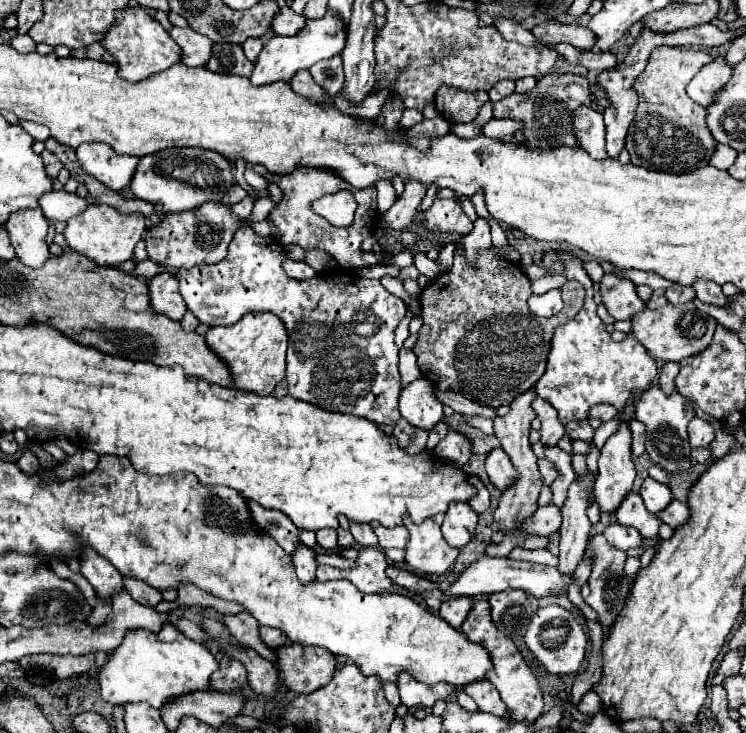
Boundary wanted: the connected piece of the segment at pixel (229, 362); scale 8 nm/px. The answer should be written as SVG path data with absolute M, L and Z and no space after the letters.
M250 312L232 326L212 326L206 332L206 344L228 366L234 388L268 396L274 392L276 384L284 380L284 370L286 370L284 356L286 356L288 336L282 320L276 314Z

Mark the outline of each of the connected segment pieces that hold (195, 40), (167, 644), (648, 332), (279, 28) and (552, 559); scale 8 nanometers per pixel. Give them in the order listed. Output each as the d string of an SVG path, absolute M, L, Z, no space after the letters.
M172 28L170 36L182 50L182 64L186 66L206 66L206 62L212 56L214 42L192 28Z
M166 624L158 634L134 630L124 636L124 642L112 652L100 672L102 698L112 704L148 702L160 710L166 702L190 692L210 688L210 676L218 670L218 662L208 648L180 634L172 624Z
M692 302L686 304L666 304L656 310L642 310L632 320L632 334L640 340L640 344L654 356L658 362L680 362L688 356L694 356L710 346L718 322L698 310Z
M288 6L280 8L278 16L274 16L274 20L272 20L274 34L282 34L282 36L294 36L304 26L306 26L306 18L292 12L292 8L288 8Z
M516 548L516 550L512 550L512 552L508 554L508 558L542 562L542 564L546 564L546 566L558 566L558 556L554 556L550 550L524 550L524 548L522 548L522 552L518 552L518 548Z

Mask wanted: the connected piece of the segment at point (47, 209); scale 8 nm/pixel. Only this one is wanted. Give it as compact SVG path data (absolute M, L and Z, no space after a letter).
M66 190L48 192L40 200L40 208L48 220L66 222L78 214L82 214L90 206L90 198L82 198L78 194L70 194Z

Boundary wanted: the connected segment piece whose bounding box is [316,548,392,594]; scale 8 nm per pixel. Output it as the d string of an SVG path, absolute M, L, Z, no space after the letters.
M364 548L360 550L360 556L356 560L356 566L352 570L338 570L332 566L318 566L316 570L316 580L338 580L338 578L348 578L358 590L362 592L384 592L392 588L392 582L388 576L384 576L388 562L384 554L376 548Z

